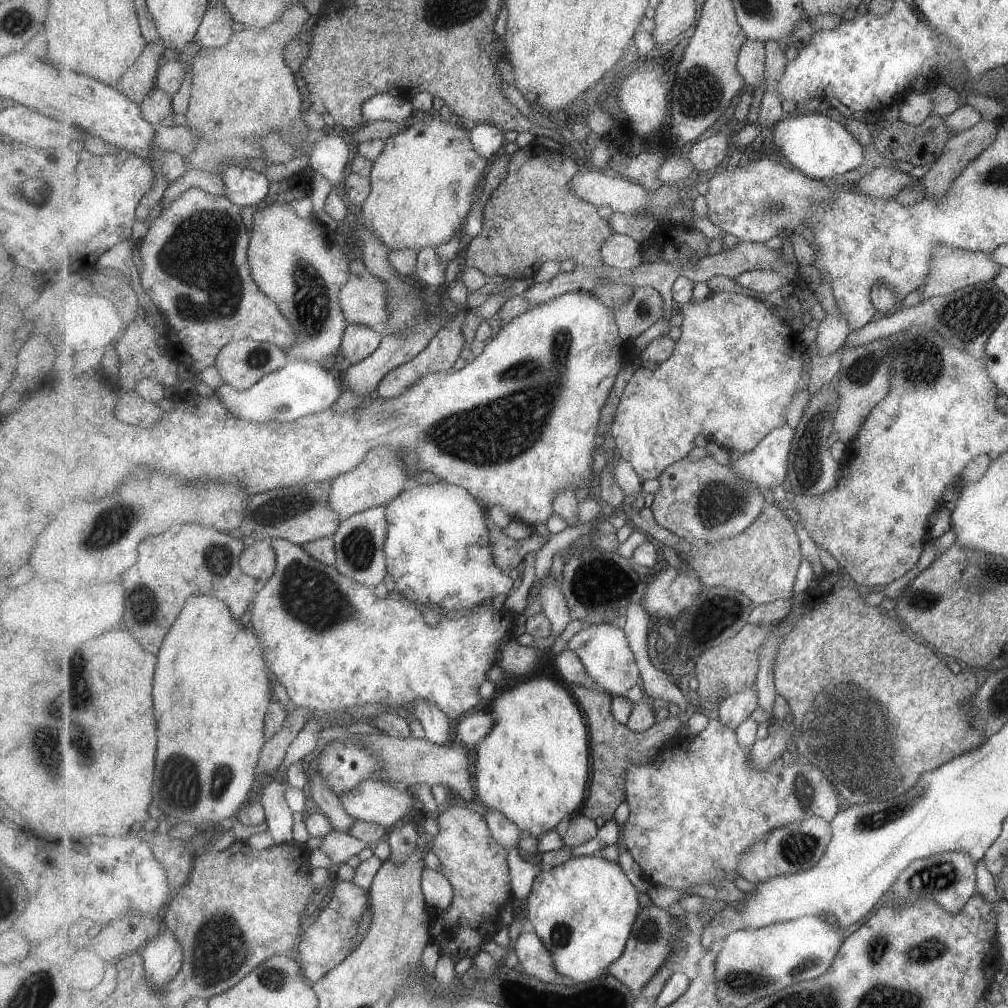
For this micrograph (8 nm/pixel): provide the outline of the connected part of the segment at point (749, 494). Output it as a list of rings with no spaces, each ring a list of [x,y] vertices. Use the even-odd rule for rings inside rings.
[[[708,456],[698,461],[685,457],[668,466],[658,480],[660,489],[654,495],[655,499],[651,506],[653,516],[663,529],[671,531],[679,539],[688,540],[690,543],[703,544],[735,537],[749,528],[768,504],[768,497],[764,496],[763,491],[737,475],[736,471],[732,469],[732,463],[723,466]]]

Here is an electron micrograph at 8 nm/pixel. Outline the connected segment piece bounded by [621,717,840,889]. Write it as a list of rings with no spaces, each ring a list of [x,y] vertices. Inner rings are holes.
[[[716,717],[694,740],[675,736],[650,763],[633,764],[628,769],[626,793],[630,813],[621,838],[652,883],[682,889],[709,882],[735,885],[732,876],[741,875],[742,854],[768,837],[773,829],[804,821],[811,815],[822,816],[831,823],[840,813],[839,794],[821,768],[815,764],[793,764],[783,768],[781,762],[777,762],[760,771],[752,766],[750,752],[751,748],[742,748],[737,742],[735,731]]]

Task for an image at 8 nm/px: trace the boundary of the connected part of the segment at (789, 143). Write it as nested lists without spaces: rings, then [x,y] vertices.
[[[811,113],[793,115],[782,120],[773,132],[772,151],[777,152],[795,169],[799,169],[812,179],[833,179],[849,170],[859,168],[868,161],[868,150],[857,142],[857,138],[839,124],[835,115]]]

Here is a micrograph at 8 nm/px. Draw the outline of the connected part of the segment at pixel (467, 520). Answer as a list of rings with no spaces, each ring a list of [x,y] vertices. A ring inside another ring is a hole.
[[[439,481],[405,489],[388,504],[388,537],[384,553],[388,574],[393,576],[401,598],[418,607],[433,605],[445,613],[459,614],[491,601],[493,596],[509,594],[515,586],[494,557],[494,544],[487,517],[487,508],[471,492],[459,485]]]

